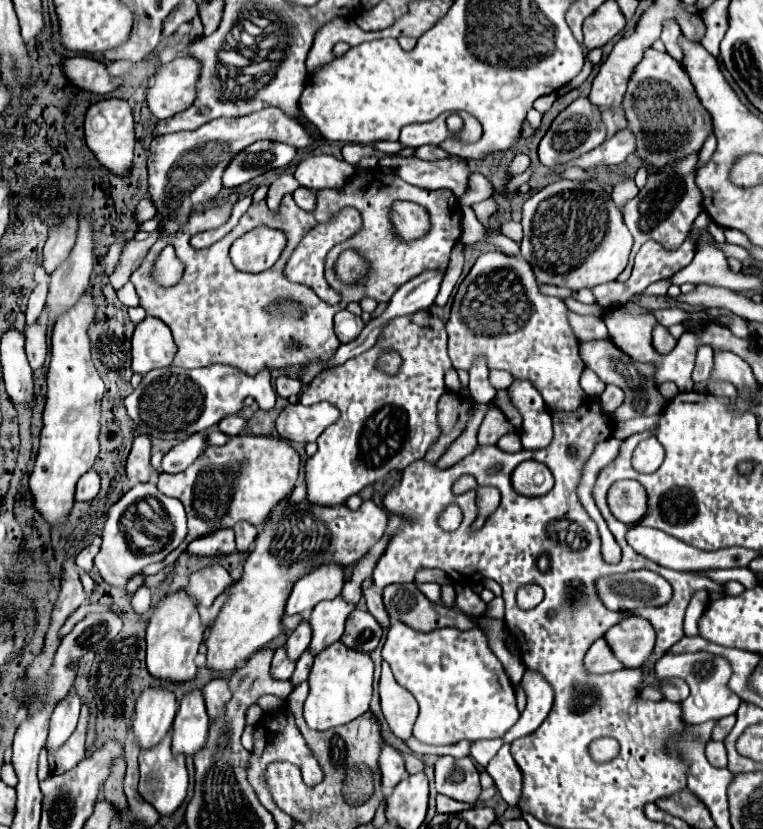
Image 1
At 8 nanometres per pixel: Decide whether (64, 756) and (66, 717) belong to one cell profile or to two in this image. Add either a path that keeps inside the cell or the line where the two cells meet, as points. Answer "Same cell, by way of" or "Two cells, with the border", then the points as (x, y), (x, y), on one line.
Two cells, with the border (51, 750), (60, 748), (76, 731), (83, 705)

